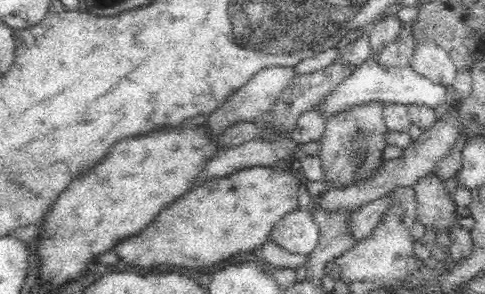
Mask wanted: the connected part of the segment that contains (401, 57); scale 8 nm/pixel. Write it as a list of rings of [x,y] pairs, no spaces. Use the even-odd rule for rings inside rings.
[[[415,21],[401,23],[397,36],[385,45],[378,58],[385,65],[407,64],[416,43],[413,32],[415,32]]]

